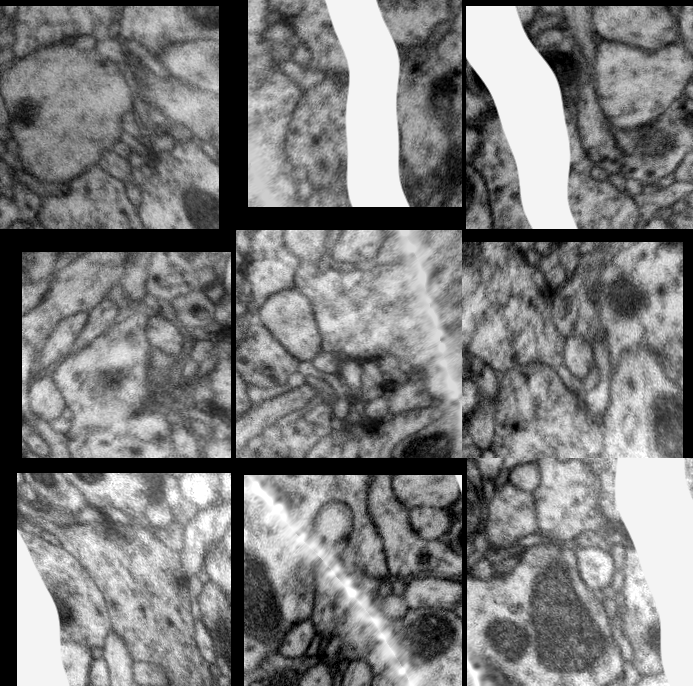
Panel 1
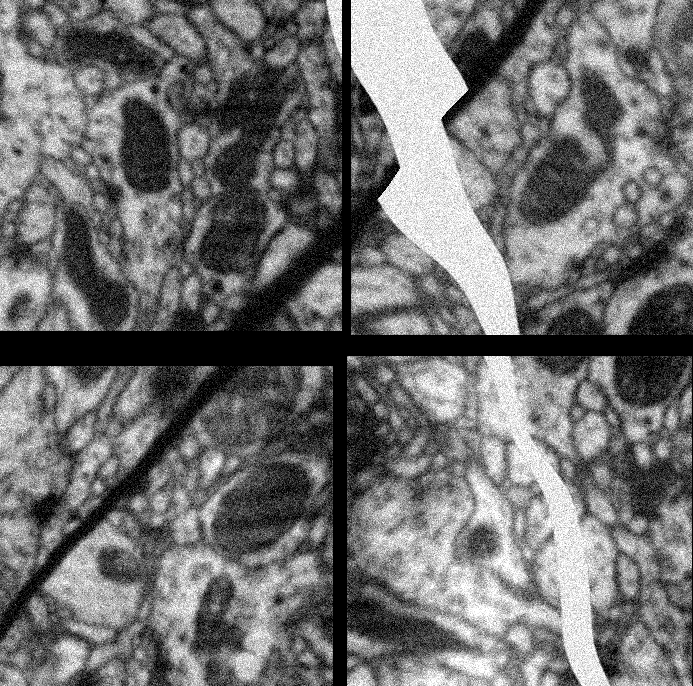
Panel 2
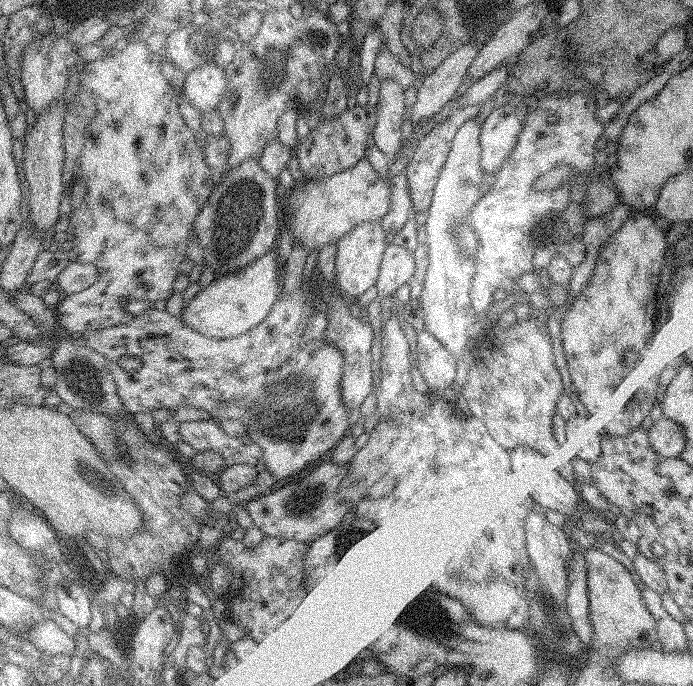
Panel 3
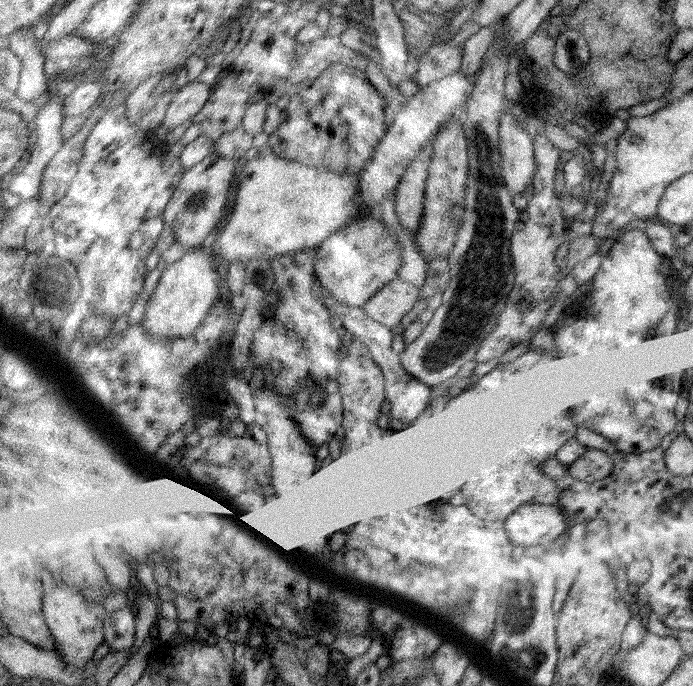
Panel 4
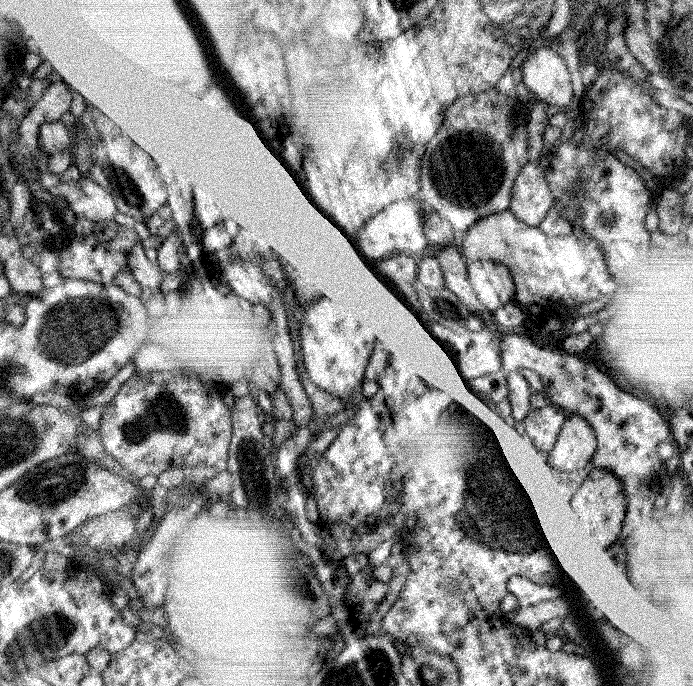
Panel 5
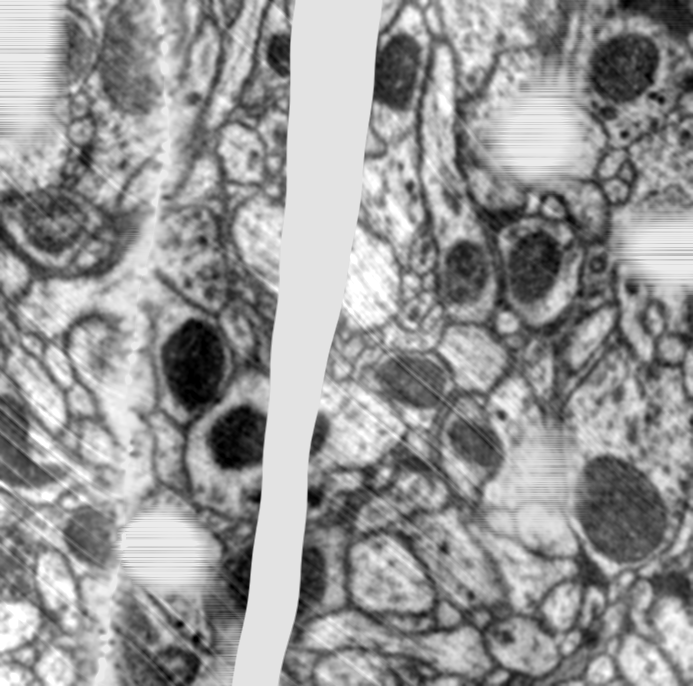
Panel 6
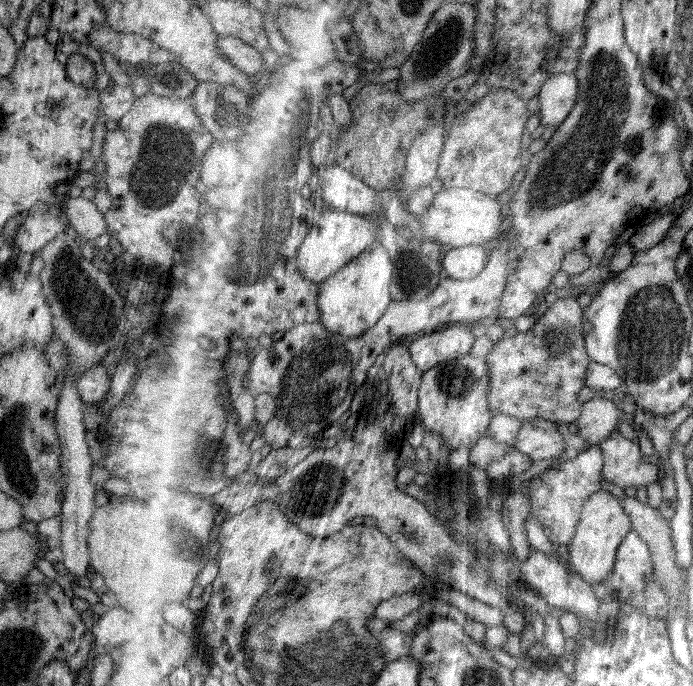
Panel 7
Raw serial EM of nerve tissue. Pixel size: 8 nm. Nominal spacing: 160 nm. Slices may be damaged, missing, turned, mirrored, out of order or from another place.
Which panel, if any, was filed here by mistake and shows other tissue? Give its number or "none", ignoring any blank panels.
6

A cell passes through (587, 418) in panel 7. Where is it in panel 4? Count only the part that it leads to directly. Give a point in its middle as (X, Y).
(594, 467)

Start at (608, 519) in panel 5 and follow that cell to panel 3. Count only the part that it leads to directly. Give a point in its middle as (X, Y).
(624, 623)

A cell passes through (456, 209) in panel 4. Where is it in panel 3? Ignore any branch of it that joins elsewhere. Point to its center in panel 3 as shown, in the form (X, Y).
(424, 170)

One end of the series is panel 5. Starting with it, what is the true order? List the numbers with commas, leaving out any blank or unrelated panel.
5, 1, 7, 2, 3, 4

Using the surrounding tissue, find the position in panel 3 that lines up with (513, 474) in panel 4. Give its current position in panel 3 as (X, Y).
(515, 400)

